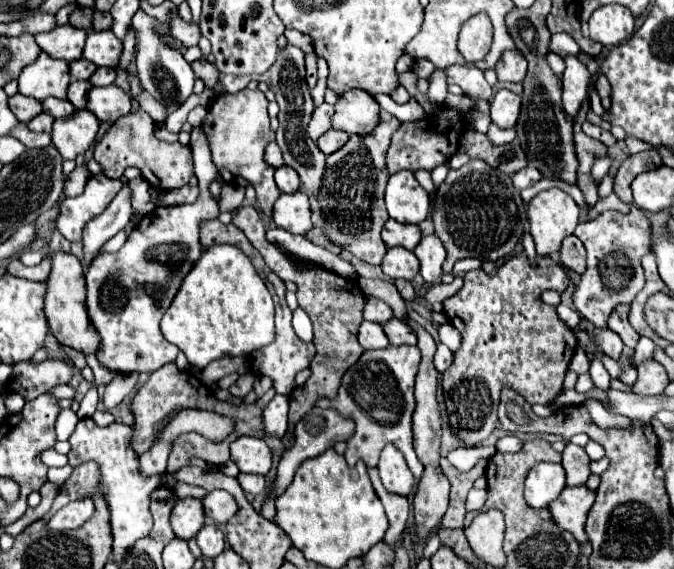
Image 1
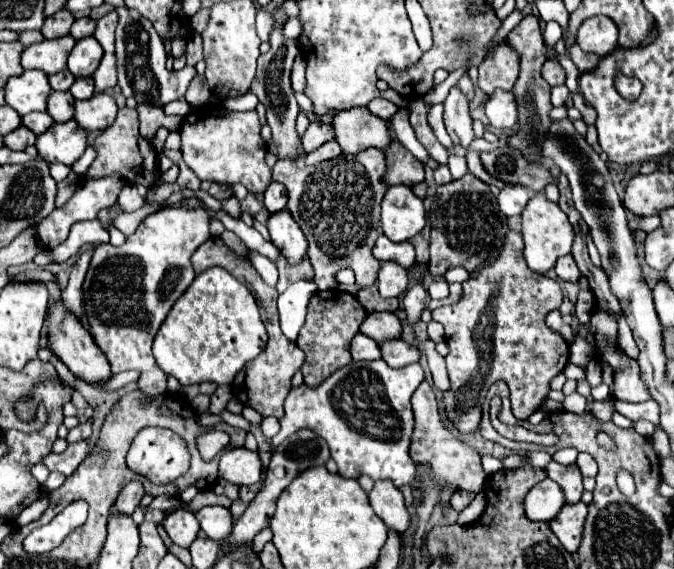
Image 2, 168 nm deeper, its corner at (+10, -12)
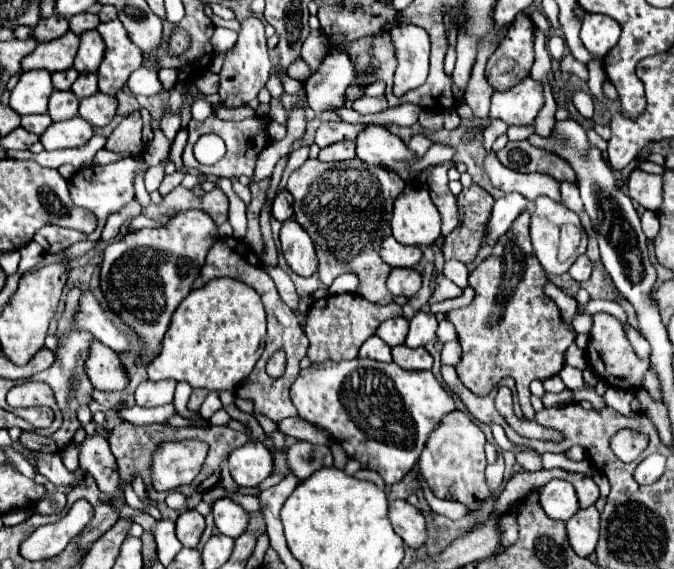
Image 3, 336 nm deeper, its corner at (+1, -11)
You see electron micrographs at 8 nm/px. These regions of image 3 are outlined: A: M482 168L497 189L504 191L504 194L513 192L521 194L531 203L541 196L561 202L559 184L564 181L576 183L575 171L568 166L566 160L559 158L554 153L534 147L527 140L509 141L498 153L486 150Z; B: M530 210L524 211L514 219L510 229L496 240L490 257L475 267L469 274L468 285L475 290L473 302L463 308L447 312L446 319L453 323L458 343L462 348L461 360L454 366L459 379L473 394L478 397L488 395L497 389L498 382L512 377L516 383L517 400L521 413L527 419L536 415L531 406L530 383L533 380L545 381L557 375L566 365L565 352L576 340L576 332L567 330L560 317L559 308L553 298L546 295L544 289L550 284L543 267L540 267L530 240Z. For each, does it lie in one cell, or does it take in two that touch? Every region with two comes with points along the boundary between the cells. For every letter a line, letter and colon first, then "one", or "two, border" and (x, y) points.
A: two, border (497, 153), (498, 160), (513, 170), (524, 173), (538, 171), (549, 174), (559, 183)
B: one

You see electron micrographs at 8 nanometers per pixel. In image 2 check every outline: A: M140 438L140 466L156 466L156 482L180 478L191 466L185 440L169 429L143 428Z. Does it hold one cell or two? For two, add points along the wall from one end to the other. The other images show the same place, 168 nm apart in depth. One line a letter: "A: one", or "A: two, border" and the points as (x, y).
A: one

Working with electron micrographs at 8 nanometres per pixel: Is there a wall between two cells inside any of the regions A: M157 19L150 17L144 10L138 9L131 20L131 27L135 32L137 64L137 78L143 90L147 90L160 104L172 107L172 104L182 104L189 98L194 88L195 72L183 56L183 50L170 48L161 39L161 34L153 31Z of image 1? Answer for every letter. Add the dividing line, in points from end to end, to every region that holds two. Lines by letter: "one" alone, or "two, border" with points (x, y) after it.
A: one

